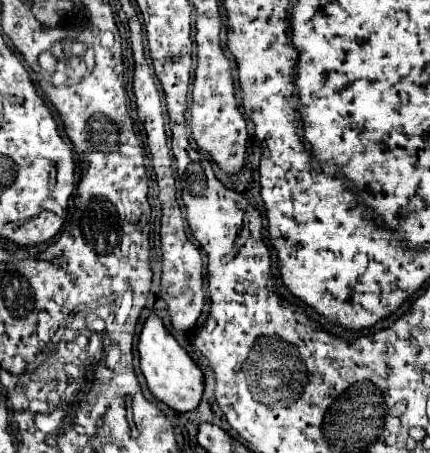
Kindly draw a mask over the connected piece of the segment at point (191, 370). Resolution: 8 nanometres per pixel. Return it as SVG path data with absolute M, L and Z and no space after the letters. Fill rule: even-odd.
M152 312L148 316L140 334L138 350L140 350L140 370L146 378L146 384L152 396L164 402L174 412L196 410L204 392L204 374L194 364L194 360L186 354L186 350L168 334L162 320L158 318L158 312Z

